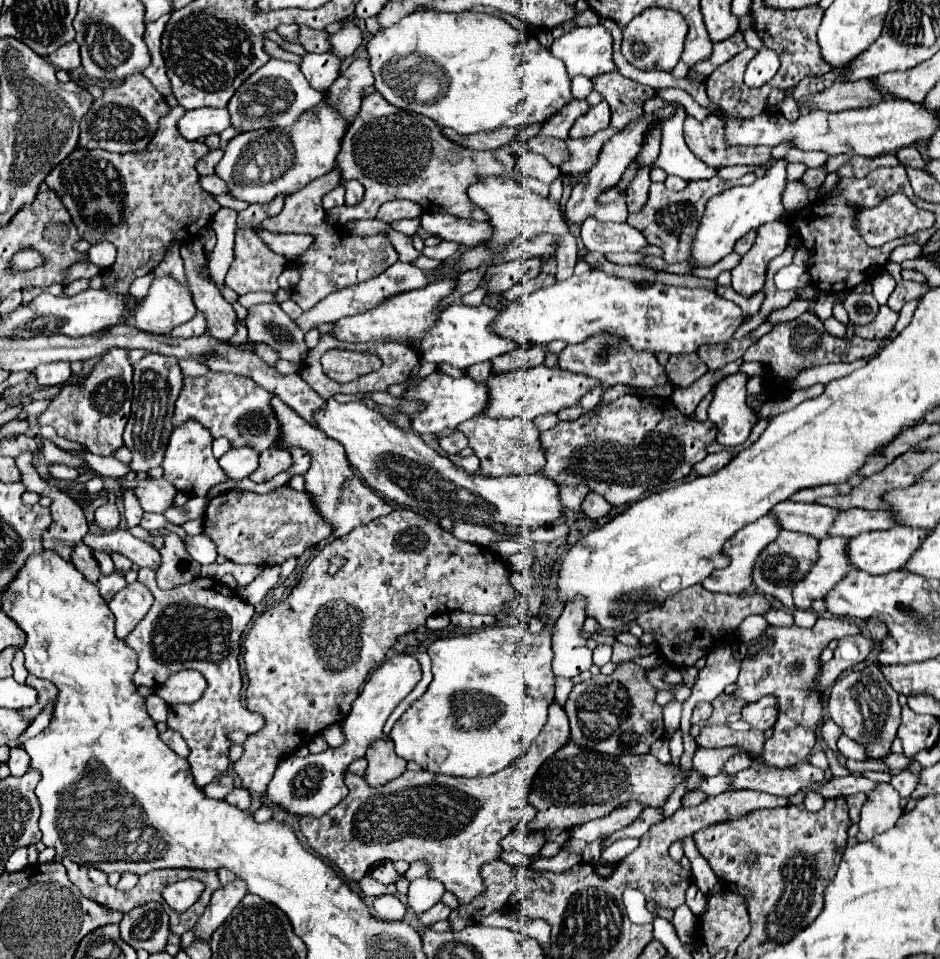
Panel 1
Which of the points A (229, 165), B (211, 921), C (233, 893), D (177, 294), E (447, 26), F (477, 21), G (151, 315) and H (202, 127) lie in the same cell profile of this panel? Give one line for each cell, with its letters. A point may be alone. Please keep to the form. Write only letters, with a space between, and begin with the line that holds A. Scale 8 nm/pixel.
A
B C
D G
E F
H

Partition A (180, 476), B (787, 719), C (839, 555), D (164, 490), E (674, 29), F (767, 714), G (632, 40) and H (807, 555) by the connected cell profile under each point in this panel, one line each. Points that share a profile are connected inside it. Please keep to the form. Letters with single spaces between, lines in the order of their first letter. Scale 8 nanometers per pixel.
A
B
C
D
E G
F
H

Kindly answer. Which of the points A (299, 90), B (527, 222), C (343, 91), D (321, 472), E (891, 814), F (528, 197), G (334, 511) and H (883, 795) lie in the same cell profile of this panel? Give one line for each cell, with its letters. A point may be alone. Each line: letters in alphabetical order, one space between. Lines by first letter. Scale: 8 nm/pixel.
A
B F
C
D G
E H

